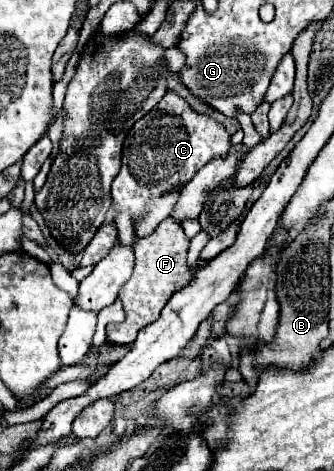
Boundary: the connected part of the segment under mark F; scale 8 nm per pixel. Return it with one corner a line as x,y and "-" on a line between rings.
166,218
164,222
160,222
150,236
136,240
134,272
132,272
132,278
120,288
120,296
118,296
124,304
126,320
122,324
118,324
116,330
106,328
110,342
132,344
136,334
142,328
146,328
146,324
150,324
158,318
158,314
162,312
162,306
170,300
170,294
174,294
174,290
178,290
178,288
186,286
186,282
190,282
190,278
196,274
196,270
188,270
188,266
186,266
188,244
190,244
190,240
184,236
182,226
178,222
174,222
172,218

